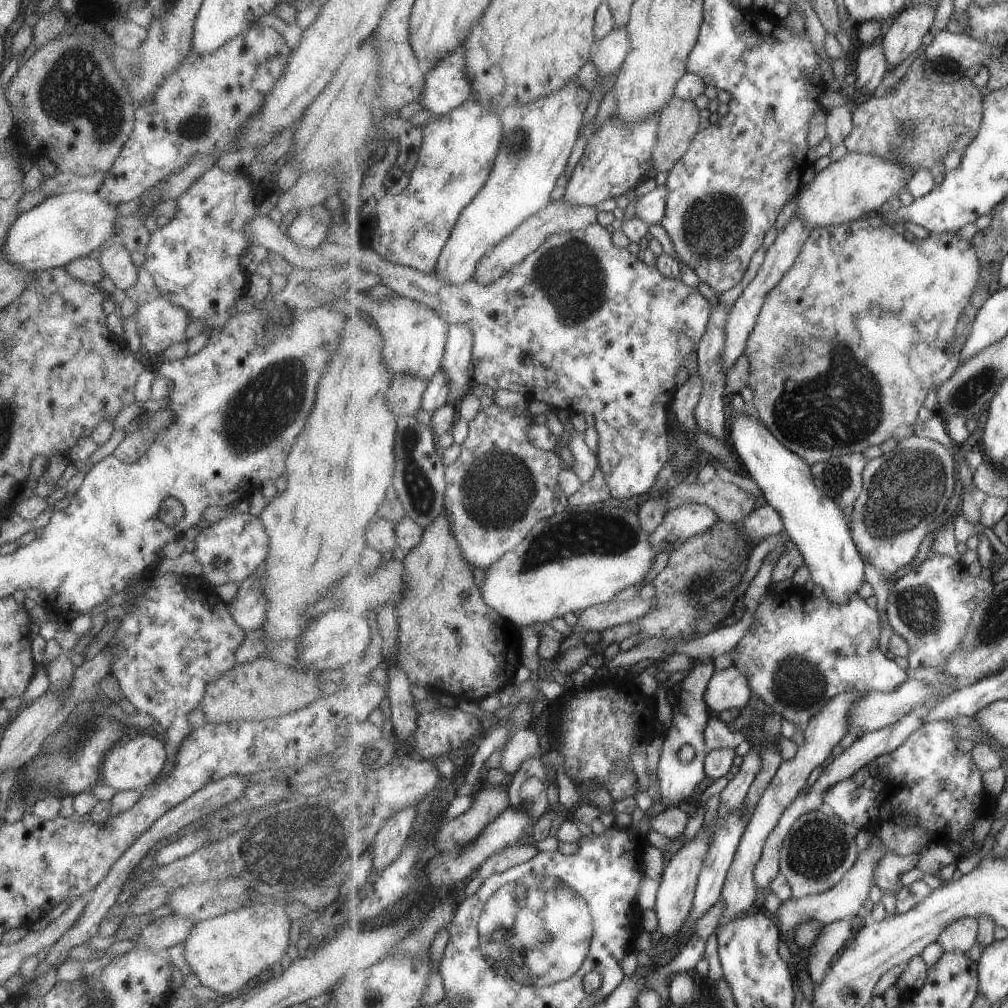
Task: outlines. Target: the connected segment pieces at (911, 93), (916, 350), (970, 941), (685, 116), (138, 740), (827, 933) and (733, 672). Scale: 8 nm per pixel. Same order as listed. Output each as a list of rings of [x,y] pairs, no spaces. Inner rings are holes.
[[[919,57],[909,67],[906,75],[898,82],[895,92],[889,92],[881,98],[875,96],[862,100],[853,111],[853,132],[844,142],[844,146],[850,152],[861,152],[881,156],[885,160],[891,160],[901,166],[913,168],[917,172],[925,170],[936,172],[935,164],[943,163],[943,160],[953,150],[965,151],[967,146],[977,138],[980,133],[984,117],[984,96],[981,88],[975,86],[974,79],[963,76],[961,80],[951,84],[935,84],[925,78],[923,61]]]
[[[880,213],[870,214],[855,221],[844,222],[839,226],[815,228],[809,240],[803,246],[797,262],[785,274],[785,278],[767,294],[761,314],[751,332],[746,356],[750,363],[748,386],[753,390],[754,405],[759,410],[760,419],[766,427],[789,450],[801,455],[809,465],[813,466],[831,457],[859,454],[871,446],[880,445],[889,438],[899,441],[916,434],[919,410],[925,404],[929,389],[947,382],[962,365],[961,352],[957,340],[957,325],[965,308],[969,306],[973,292],[980,281],[981,256],[977,246],[971,240],[959,238],[957,232],[930,233],[924,240],[910,237],[907,233],[897,232]],[[953,341],[953,348],[948,345]]]
[[[961,918],[941,932],[937,943],[947,952],[967,952],[979,941],[979,923],[978,918]]]
[[[674,97],[661,112],[653,173],[670,172],[687,154],[700,129],[702,119],[699,111],[694,101]]]
[[[148,730],[145,734],[139,734],[125,742],[117,742],[103,757],[100,781],[117,791],[141,789],[158,776],[165,763],[166,754],[163,738],[155,730]]]
[[[849,917],[824,926],[819,938],[811,946],[810,957],[805,961],[813,984],[825,980],[828,970],[838,957],[838,952],[841,953],[841,949],[851,936],[853,936],[853,922]]]
[[[731,666],[727,670],[719,670],[709,681],[705,700],[711,714],[719,715],[725,710],[740,712],[751,702],[753,690],[745,670],[739,666]]]

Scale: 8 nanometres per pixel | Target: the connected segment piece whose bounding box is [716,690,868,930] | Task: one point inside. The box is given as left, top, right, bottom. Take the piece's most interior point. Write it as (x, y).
(828, 728)

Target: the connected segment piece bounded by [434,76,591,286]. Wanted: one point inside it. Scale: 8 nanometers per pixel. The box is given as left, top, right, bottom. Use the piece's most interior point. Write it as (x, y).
(539, 136)

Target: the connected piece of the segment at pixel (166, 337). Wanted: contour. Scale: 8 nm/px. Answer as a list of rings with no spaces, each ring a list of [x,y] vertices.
[[[159,296],[139,303],[132,315],[140,346],[152,355],[170,344],[186,341],[185,326],[190,322],[189,316],[170,300]]]

